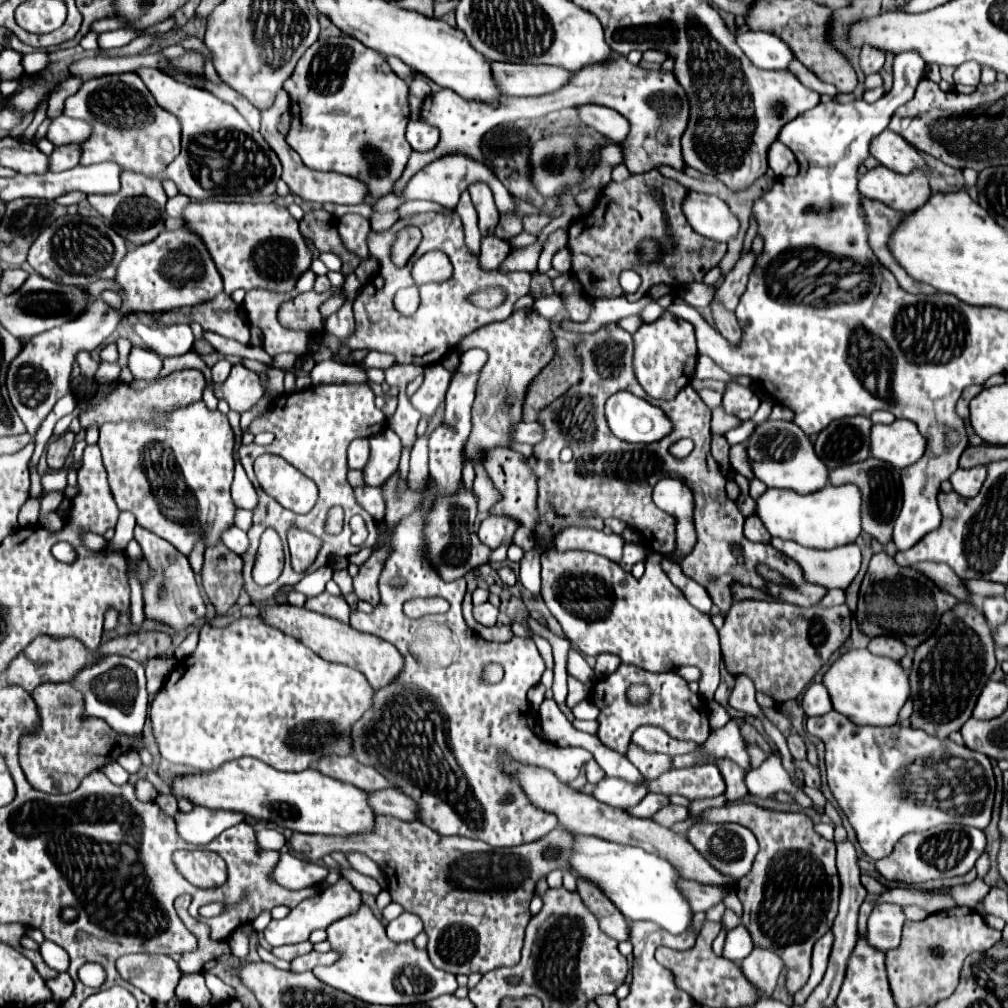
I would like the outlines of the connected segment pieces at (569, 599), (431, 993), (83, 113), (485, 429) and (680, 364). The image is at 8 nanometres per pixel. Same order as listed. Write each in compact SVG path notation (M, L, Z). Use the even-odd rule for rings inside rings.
M546 551L542 553L542 599L548 605L550 613L558 619L566 639L578 645L582 655L598 657L600 653L612 653L646 671L674 671L682 665L694 665L700 669L700 695L704 701L714 699L714 691L720 683L720 643L718 631L710 621L710 615L700 613L692 607L684 593L672 585L668 575L660 567L662 555L652 553L646 559L646 571L640 579L632 577L618 567L618 563L600 557L590 551Z
M360 905L358 911L334 921L328 929L328 941L342 957L330 967L316 967L312 973L326 985L344 991L356 999L378 1005L408 1005L430 1001L440 995L452 995L458 989L452 973L436 969L424 949L416 949L412 941L394 943L386 937L384 925L374 917L368 905ZM396 977L396 989L394 989Z
M136 73L104 75L86 81L78 93L66 99L64 115L90 123L92 135L82 143L80 165L116 161L136 173L156 173L180 153L180 121L162 109Z
M526 309L512 313L506 321L480 327L480 331L464 337L457 345L462 352L473 347L488 351L488 363L482 367L476 401L472 405L472 431L464 445L464 461L482 463L490 449L510 447L514 443L514 429L522 421L528 387L554 359L556 337L550 319L544 319L534 309Z
M664 313L650 325L642 325L634 333L634 375L650 397L672 399L682 387L686 387L694 375L696 355L694 327L670 313Z

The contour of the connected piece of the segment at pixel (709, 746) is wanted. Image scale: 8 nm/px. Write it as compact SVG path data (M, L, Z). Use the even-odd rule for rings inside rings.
M730 720L724 727L714 729L708 737L706 743L700 745L700 749L686 753L686 755L674 755L672 757L672 767L674 769L684 769L684 767L694 767L694 763L700 759L730 759L734 761L738 767L748 771L750 765L750 757L746 751L746 741L742 737L740 728L734 720Z

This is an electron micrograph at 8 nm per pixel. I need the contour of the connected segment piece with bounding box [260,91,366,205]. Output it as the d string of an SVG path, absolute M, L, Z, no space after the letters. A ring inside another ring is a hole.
M280 91L280 95L276 97L276 103L272 105L272 109L268 111L262 111L262 127L260 127L260 133L264 135L264 139L268 139L268 145L276 151L276 155L280 157L282 161L282 167L284 167L284 173L282 173L282 179L286 181L286 185L290 187L290 193L300 197L302 201L310 201L310 203L336 203L336 205L358 205L364 201L364 183L360 183L358 179L352 179L352 177L346 177L346 175L336 175L336 173L320 173L320 171L312 171L308 167L304 167L300 155L288 147L284 135L278 133L278 121L280 121L280 115L290 107L290 97L286 91Z

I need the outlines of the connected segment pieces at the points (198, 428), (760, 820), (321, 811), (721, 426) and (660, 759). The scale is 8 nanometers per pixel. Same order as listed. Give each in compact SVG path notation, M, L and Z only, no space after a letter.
M204 401L170 411L162 423L142 419L104 423L100 425L98 447L102 449L110 491L118 509L130 511L140 527L166 539L182 555L188 557L198 539L202 539L206 547L214 547L222 541L222 533L234 525L234 515L238 509L230 497L234 477L234 431L228 423L228 417L220 411L210 411Z
M756 803L712 807L672 825L672 831L686 835L690 827L702 821L740 823L756 835L760 853L752 871L738 881L738 899L744 905L742 925L750 931L754 945L766 947L782 957L788 967L788 991L796 993L808 981L814 943L832 929L838 915L840 877L836 871L836 845L814 831L808 815L774 811Z
M236 759L220 767L220 771L178 777L174 781L174 791L188 797L194 805L248 813L256 819L268 819L282 829L298 833L348 837L356 833L372 833L376 823L376 813L368 805L366 791L326 777L316 769L284 773L260 763L258 759Z
M722 405L712 409L712 433L724 435L728 429L732 429L732 427L736 427L736 425L740 425L740 421L738 421L736 417L728 415Z
M630 745L628 749L628 759L636 765L636 769L646 777L646 779L656 779L658 775L662 775L664 771L670 771L670 757L668 755L648 755L642 749Z

